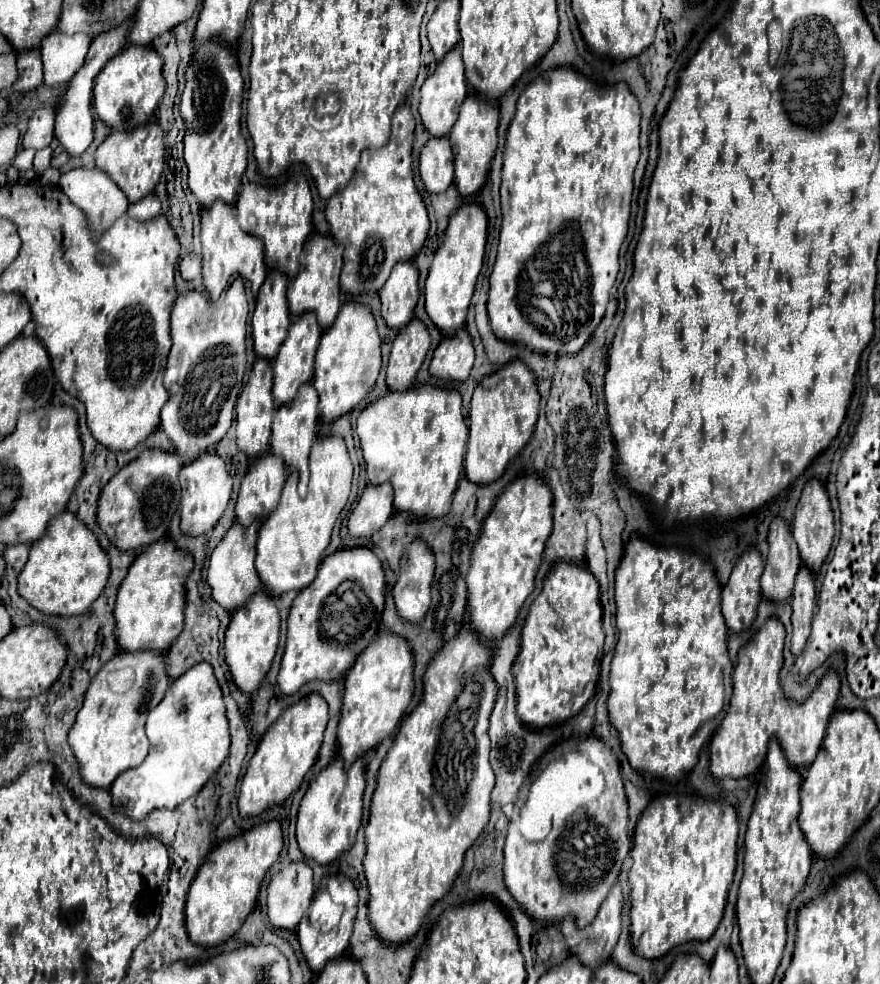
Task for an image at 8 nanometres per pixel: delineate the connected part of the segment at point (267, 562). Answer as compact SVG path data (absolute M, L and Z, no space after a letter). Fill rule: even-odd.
M319 438L311 448L311 478L305 496L297 492L297 472L287 476L277 508L267 516L257 536L255 568L269 592L289 592L307 588L321 564L323 550L329 546L335 520L339 518L351 490L353 464L343 438Z

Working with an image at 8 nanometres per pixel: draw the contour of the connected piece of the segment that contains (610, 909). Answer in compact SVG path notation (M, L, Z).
M613 884L611 892L607 894L605 902L601 904L597 916L585 924L585 928L579 928L577 924L573 924L573 916L567 916L563 922L561 922L561 932L567 940L567 946L569 946L569 952L577 954L579 960L589 966L589 968L597 968L603 960L607 960L621 936L621 912L623 912L623 890L621 890L621 884Z

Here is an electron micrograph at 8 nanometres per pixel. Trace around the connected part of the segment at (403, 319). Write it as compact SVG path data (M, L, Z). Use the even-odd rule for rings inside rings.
M413 260L393 266L393 272L385 282L385 288L381 288L379 298L381 316L385 318L387 326L403 328L411 320L419 300L419 270L415 268Z

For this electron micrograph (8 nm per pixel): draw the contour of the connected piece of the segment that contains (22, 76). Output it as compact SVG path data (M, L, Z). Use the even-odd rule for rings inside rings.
M37 50L17 54L17 66L19 66L19 82L15 84L17 92L35 90L43 82L43 64L41 54Z

